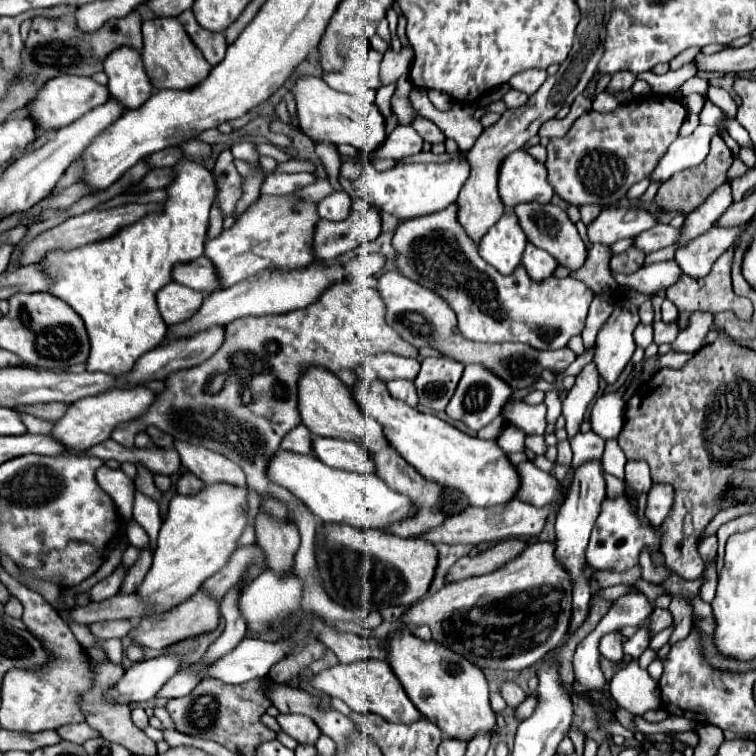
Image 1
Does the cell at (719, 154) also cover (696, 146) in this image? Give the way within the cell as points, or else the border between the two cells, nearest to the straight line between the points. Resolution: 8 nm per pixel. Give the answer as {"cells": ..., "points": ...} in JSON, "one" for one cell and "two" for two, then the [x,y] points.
{"cells":"two","points":[[662,183],[667,182],[679,171],[701,164],[709,154],[713,137],[720,137],[728,145],[733,155]]}

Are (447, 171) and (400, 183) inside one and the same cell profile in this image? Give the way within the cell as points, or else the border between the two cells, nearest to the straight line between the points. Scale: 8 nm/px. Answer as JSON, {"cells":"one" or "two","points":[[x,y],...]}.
{"cells":"one","points":[[431,183]]}

